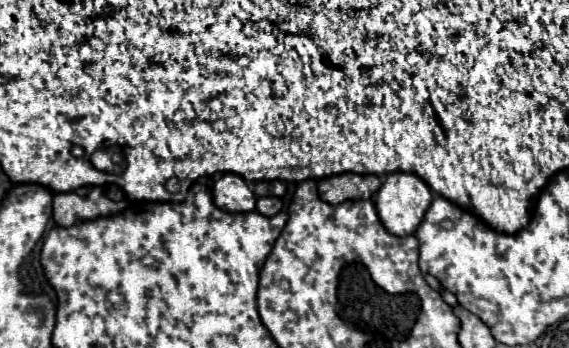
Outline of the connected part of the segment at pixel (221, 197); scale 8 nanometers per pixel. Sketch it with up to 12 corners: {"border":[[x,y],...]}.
{"border":[[224,174],[212,190],[224,212],[256,210],[242,176]]}

